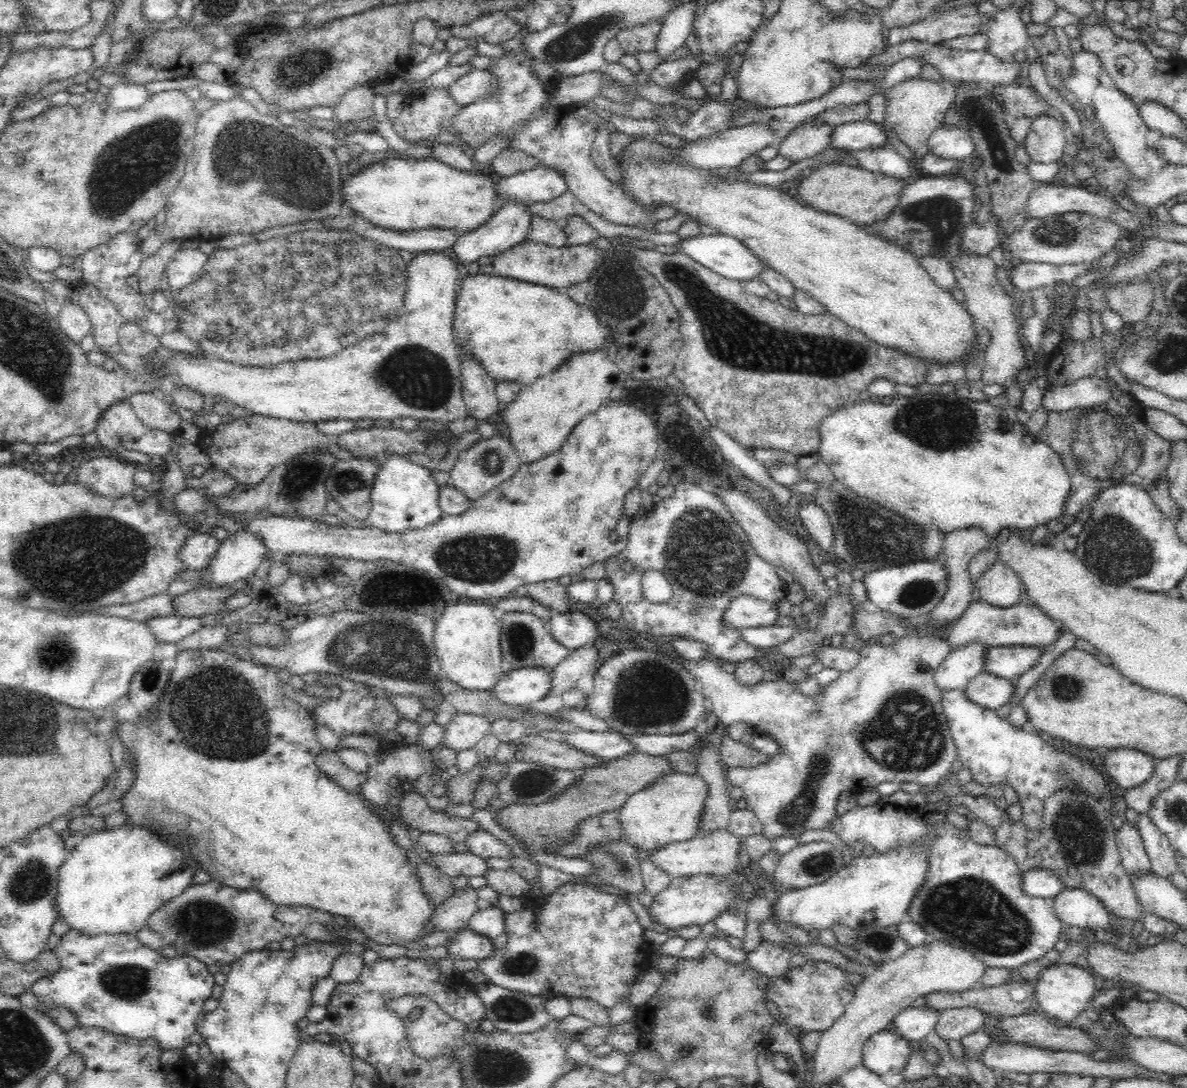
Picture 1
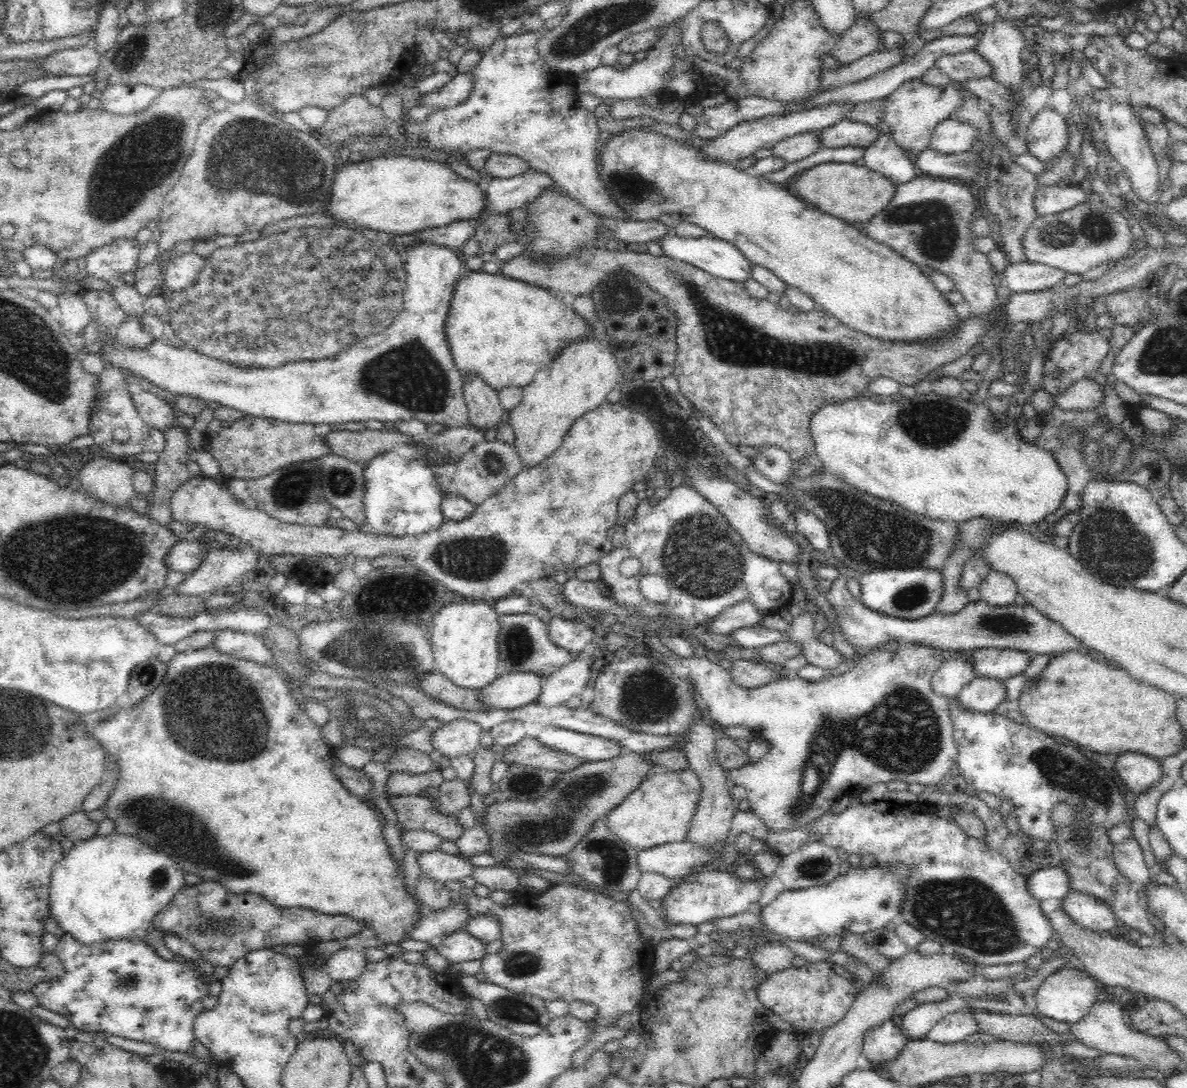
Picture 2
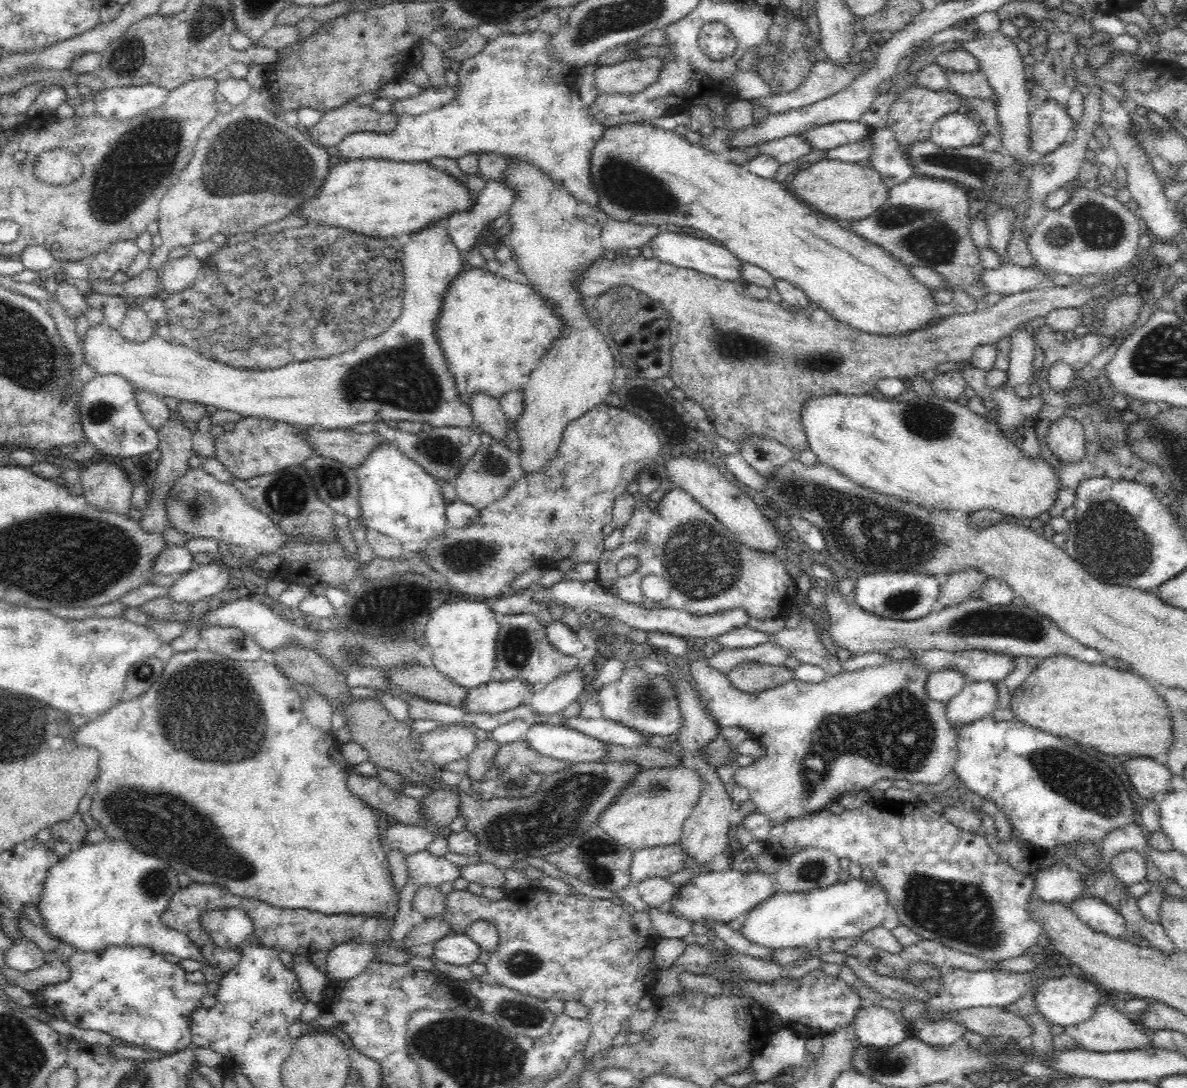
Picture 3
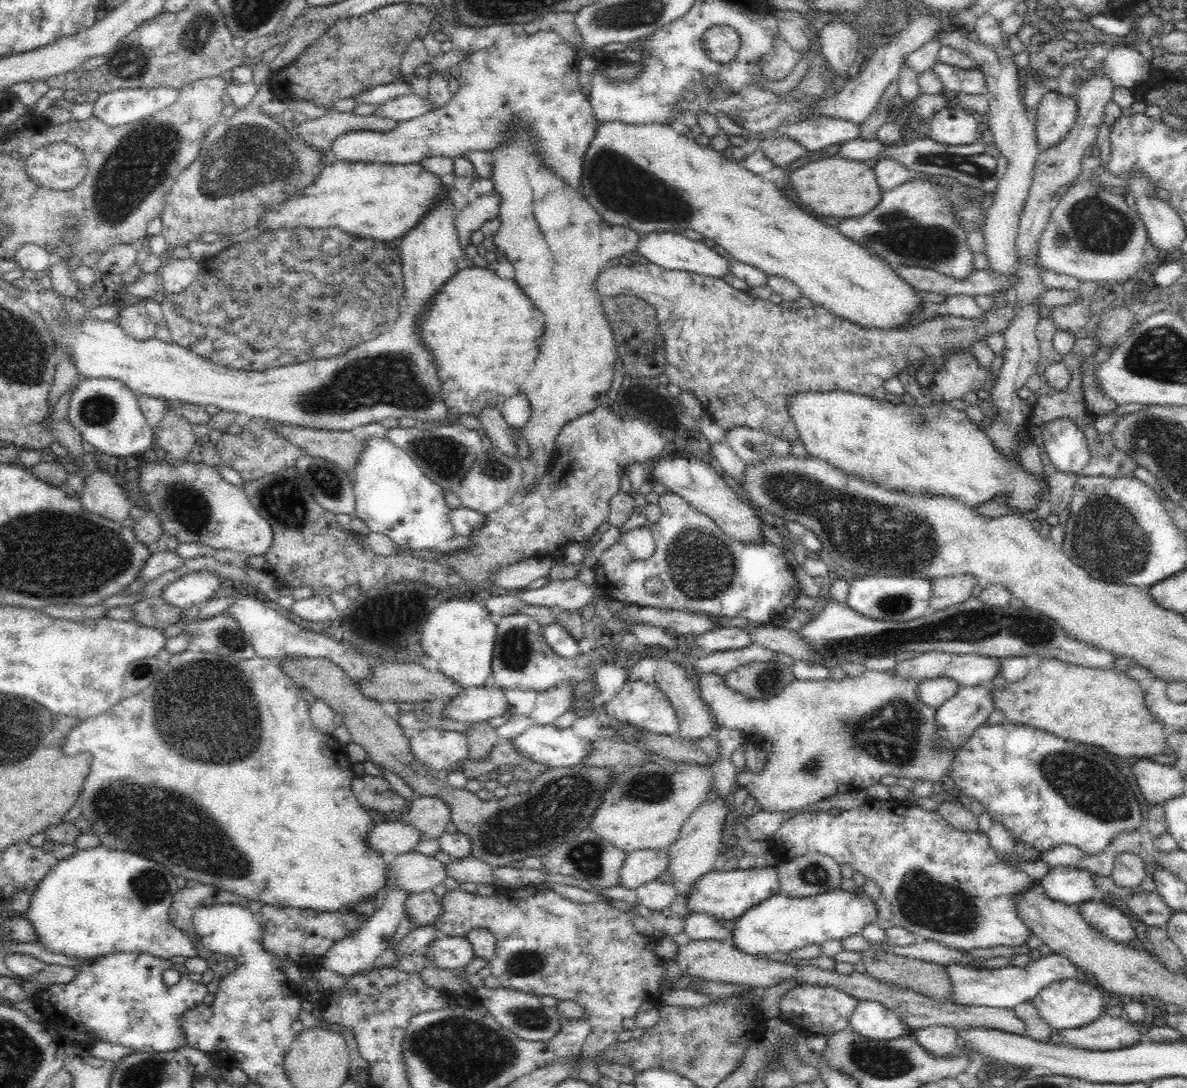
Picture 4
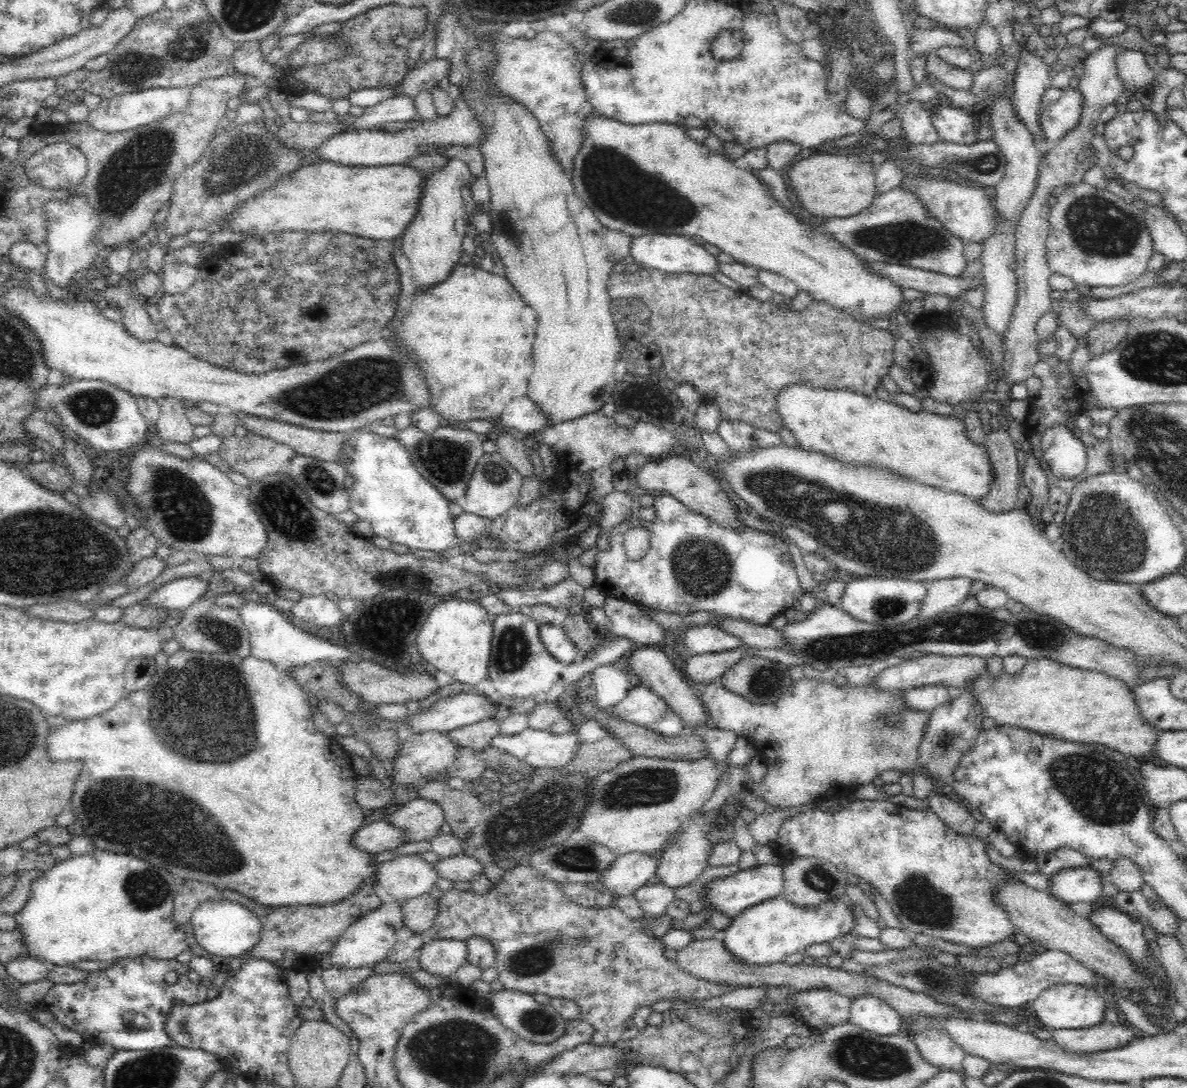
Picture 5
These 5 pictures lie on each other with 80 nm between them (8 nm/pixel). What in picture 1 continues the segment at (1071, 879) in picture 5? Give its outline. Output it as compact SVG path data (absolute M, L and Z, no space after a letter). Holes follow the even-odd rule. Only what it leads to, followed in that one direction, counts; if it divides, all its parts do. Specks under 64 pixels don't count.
M1032 868L1022 874L1022 889L1024 893L1035 899L1047 899L1056 898L1067 888L1054 871L1046 868Z

